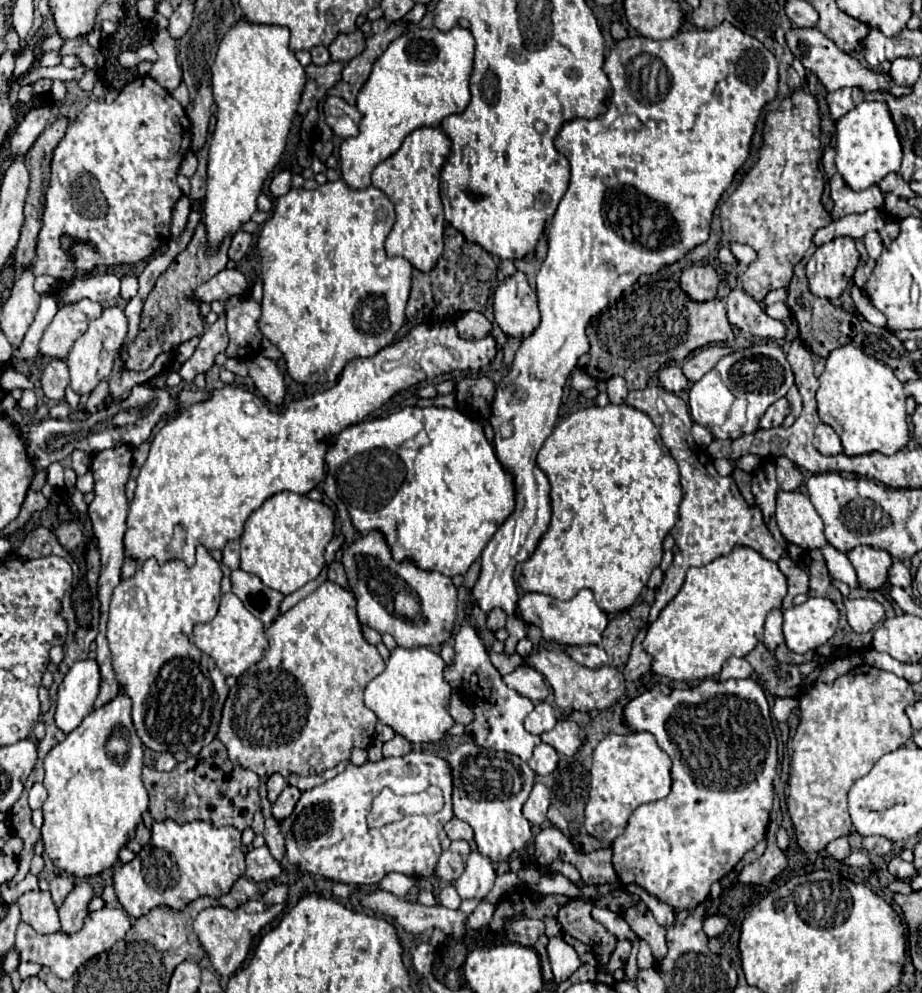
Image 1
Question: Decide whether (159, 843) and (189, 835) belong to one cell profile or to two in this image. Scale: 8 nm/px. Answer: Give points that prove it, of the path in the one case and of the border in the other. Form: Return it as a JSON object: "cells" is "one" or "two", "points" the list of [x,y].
{"cells":"one","points":[[169,836]]}

